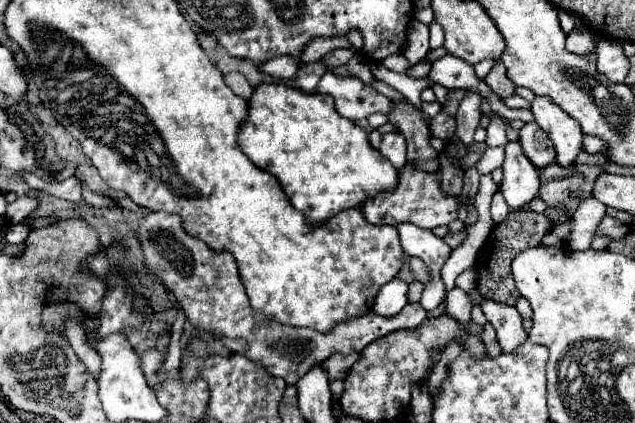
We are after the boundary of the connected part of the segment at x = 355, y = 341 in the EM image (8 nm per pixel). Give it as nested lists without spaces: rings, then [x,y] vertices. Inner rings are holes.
[[[147,213],[147,217],[139,221],[137,239],[143,249],[143,263],[147,271],[155,277],[155,283],[163,285],[175,295],[181,311],[195,329],[209,331],[213,337],[219,337],[231,353],[245,355],[253,363],[261,365],[269,375],[281,377],[287,385],[295,385],[301,375],[323,363],[323,359],[329,359],[333,353],[359,353],[375,339],[397,329],[415,329],[427,319],[427,311],[419,303],[407,303],[395,317],[387,319],[369,311],[361,319],[353,319],[353,323],[335,327],[331,335],[319,333],[315,329],[281,325],[275,319],[269,319],[263,311],[249,305],[235,259],[227,253],[215,253],[199,239],[187,235],[181,227],[179,215]]]

